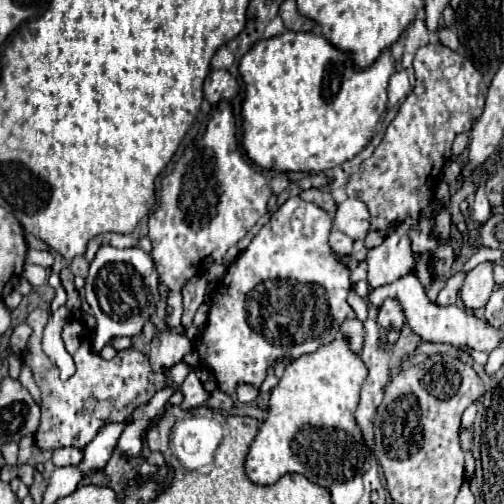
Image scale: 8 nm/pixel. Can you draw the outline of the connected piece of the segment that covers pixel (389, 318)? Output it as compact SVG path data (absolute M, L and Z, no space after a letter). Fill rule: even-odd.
M388 298L388 300L380 306L380 312L378 312L378 326L400 330L402 324L405 324L405 317L400 302Z

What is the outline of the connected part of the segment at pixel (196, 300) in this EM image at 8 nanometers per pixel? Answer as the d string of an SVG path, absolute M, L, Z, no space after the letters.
M196 276L196 278L190 278L182 290L182 296L184 296L184 316L182 316L182 324L184 328L188 328L192 324L192 318L198 310L198 306L204 302L204 294L206 294L206 286L208 286L208 280L206 276Z

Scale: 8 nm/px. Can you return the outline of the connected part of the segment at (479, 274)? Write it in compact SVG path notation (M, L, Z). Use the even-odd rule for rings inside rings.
M482 262L474 270L468 272L462 284L462 302L470 310L484 308L490 294L494 290L494 276L492 276L492 262Z

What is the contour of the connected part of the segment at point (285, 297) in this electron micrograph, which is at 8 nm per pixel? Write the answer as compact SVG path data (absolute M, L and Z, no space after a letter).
M288 198L288 200L274 212L274 216L270 218L270 222L260 228L260 232L252 238L252 242L248 244L248 248L230 264L228 272L226 272L224 278L222 278L222 288L224 288L224 290L216 290L216 292L214 292L212 304L210 304L210 312L208 312L208 324L206 324L204 332L200 334L200 338L198 338L196 344L194 344L196 352L200 354L200 362L202 362L206 368L210 368L210 370L214 372L216 382L218 382L218 388L220 388L222 392L234 394L236 384L240 384L240 382L260 386L260 384L266 380L266 370L268 370L270 366L274 366L274 364L280 362L280 360L290 360L290 358L296 360L296 358L300 358L300 356L304 356L304 354L310 354L310 352L318 350L318 348L324 346L324 344L330 344L330 342L336 338L340 324L342 324L346 318L354 318L354 310L352 310L352 308L348 306L348 302L346 302L346 296L348 296L348 292L352 290L350 270L348 270L340 260L336 260L332 248L328 246L328 234L330 234L330 230L332 230L332 216L330 216L326 210L318 208L318 206L312 204L312 202L304 202L302 198Z

